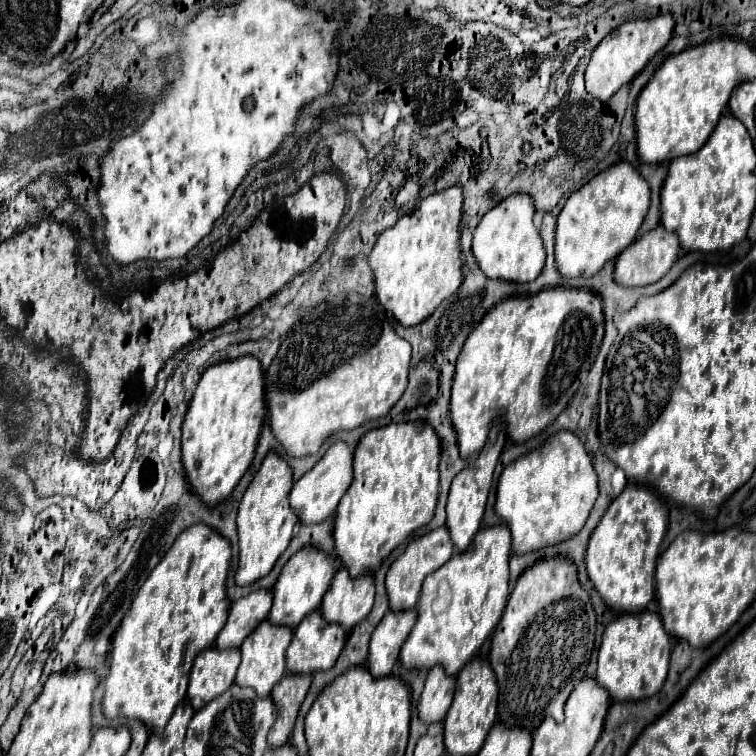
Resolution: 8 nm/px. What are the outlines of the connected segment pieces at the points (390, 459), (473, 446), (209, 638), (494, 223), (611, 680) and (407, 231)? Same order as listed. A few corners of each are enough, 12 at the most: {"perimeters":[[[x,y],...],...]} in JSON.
{"perimeters":[[[370,429],[334,519],[350,575],[372,573],[438,499],[440,439]],[[506,297],[466,339],[450,417],[464,459],[492,419],[524,443],[586,379],[602,299]],[[182,531],[110,645],[102,713],[166,727],[226,623],[230,541]],[[528,195],[478,223],[472,253],[490,279],[534,281],[542,237]],[[658,613],[604,631],[596,681],[612,701],[660,691],[670,635]],[[462,187],[378,237],[376,297],[420,325],[462,285]]]}

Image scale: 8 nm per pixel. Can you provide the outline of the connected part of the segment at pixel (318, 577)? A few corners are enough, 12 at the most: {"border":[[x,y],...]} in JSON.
{"border":[[304,547],[272,589],[268,621],[294,629],[320,607],[334,565]]}

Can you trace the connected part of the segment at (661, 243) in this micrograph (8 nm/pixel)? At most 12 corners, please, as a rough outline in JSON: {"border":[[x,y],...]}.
{"border":[[662,225],[618,255],[622,287],[656,283],[680,251]]}

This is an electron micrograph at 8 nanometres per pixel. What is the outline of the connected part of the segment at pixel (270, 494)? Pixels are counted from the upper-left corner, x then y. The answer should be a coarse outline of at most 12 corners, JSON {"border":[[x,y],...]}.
{"border":[[268,453],[238,507],[236,585],[272,571],[298,517],[292,471]]}

